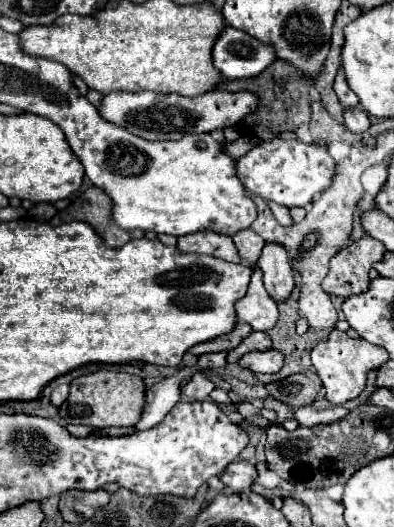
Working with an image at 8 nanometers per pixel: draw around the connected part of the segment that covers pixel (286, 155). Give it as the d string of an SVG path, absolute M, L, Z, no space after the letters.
M299 139L261 141L235 161L235 171L243 187L285 207L305 207L317 193L331 185L335 161L329 157L325 145L307 145Z

